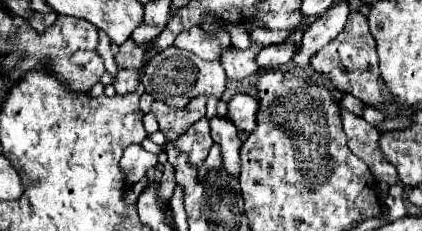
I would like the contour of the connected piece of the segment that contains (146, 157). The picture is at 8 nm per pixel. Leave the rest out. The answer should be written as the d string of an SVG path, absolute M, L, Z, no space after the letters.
M127 146L121 158L121 168L131 170L135 174L143 174L149 168L157 166L157 156L151 152L145 152L141 146Z

